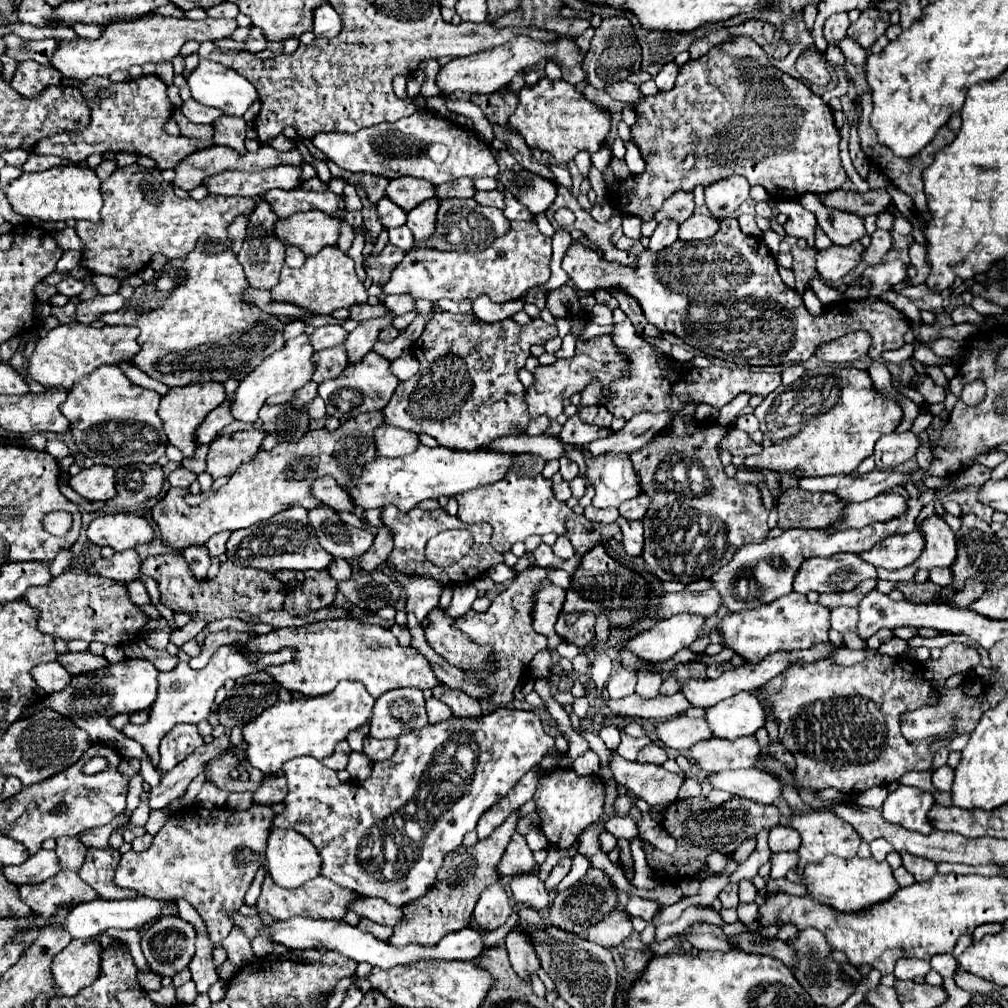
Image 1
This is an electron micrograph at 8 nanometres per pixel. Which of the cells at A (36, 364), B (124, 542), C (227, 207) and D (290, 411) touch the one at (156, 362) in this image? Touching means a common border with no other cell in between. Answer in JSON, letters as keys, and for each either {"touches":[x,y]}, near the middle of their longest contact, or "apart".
{"A":{"touches":[133,326]},"B":"apart","C":{"touches":[195,247]},"D":"apart"}

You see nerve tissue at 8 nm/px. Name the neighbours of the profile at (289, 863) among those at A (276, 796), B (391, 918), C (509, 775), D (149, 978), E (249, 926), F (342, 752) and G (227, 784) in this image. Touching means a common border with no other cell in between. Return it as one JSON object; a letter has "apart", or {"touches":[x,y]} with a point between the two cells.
{"A":"apart","B":"apart","C":{"touches":[305,838]},"D":"apart","E":"apart","F":"apart","G":"apart"}

